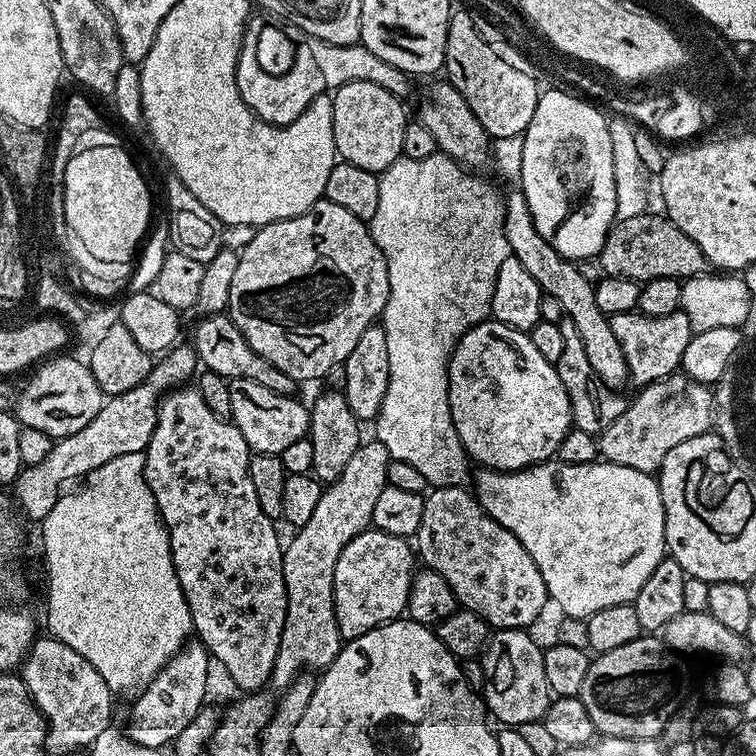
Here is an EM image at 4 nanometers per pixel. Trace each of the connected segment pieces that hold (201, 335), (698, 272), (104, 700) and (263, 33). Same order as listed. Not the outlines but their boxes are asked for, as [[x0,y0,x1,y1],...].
[[190,314,298,396],[598,212,710,284],[20,636,114,755],[236,14,412,124]]

